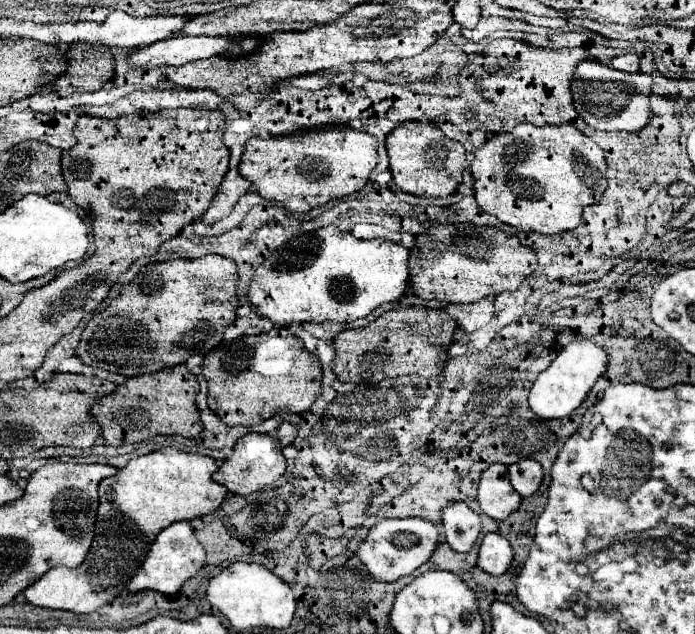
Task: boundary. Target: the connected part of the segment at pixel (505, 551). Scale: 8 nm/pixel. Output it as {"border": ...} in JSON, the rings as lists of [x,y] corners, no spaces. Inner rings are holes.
{"border":[[[498,533],[484,535],[478,553],[478,567],[482,567],[490,575],[504,575],[510,569],[512,557],[514,549],[506,537]]]}

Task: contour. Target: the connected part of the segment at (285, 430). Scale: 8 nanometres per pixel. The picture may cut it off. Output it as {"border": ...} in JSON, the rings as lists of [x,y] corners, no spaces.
{"border":[[[284,421],[284,423],[278,427],[278,441],[280,441],[284,447],[290,445],[290,443],[296,439],[296,435],[298,435],[296,425],[292,425],[292,423],[288,423],[288,421]]]}

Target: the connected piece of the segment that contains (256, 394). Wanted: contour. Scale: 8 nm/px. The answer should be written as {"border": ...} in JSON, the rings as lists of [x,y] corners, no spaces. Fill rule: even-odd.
{"border":[[[274,327],[268,333],[222,341],[206,355],[202,365],[202,375],[208,381],[208,407],[228,427],[250,427],[274,415],[306,411],[314,397],[320,395],[320,373],[320,361],[308,353],[302,341],[286,327]]]}

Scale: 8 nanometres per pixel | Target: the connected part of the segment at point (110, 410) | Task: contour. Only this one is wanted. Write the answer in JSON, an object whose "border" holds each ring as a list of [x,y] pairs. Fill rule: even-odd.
{"border":[[[184,365],[166,367],[152,375],[130,377],[126,383],[118,385],[110,395],[94,403],[92,415],[102,427],[102,437],[106,445],[140,443],[156,435],[198,437],[202,433],[202,423],[194,401],[196,393],[198,379]]]}

